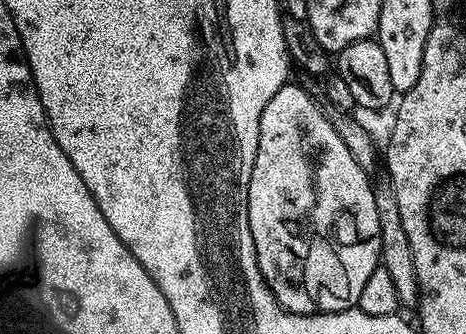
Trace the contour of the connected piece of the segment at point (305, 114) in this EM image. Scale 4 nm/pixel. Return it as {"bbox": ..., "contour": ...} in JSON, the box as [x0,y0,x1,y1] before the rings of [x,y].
{"bbox":[248,81,382,315],"contour":[[[294,81],[287,82],[264,105],[264,113],[260,117],[260,137],[256,145],[256,161],[252,165],[252,181],[248,185],[248,225],[252,229],[252,241],[256,245],[258,264],[266,284],[270,291],[278,298],[286,311],[294,315],[317,315],[328,311],[349,311],[357,308],[360,301],[360,292],[368,277],[378,266],[382,258],[382,242],[380,241],[380,213],[376,213],[376,197],[374,196],[374,184],[371,176],[360,165],[356,165],[356,157],[348,153],[348,145],[340,141],[340,136],[332,125],[328,125],[328,117],[324,117],[319,100],[313,99],[302,87],[297,87]]]}

